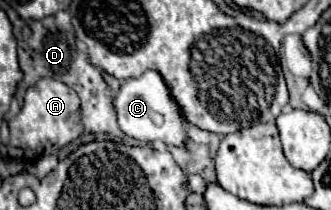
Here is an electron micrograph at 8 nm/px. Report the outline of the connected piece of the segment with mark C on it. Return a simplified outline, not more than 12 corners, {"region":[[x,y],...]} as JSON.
{"region":[[161,74],[123,80],[119,128],[183,146],[187,122]]}

